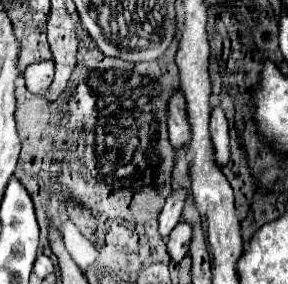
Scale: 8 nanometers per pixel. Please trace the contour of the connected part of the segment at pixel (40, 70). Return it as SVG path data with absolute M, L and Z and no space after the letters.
M52 60L30 64L30 66L24 70L26 88L28 88L32 94L40 94L44 88L48 88L48 86L52 84L52 78L54 78Z

